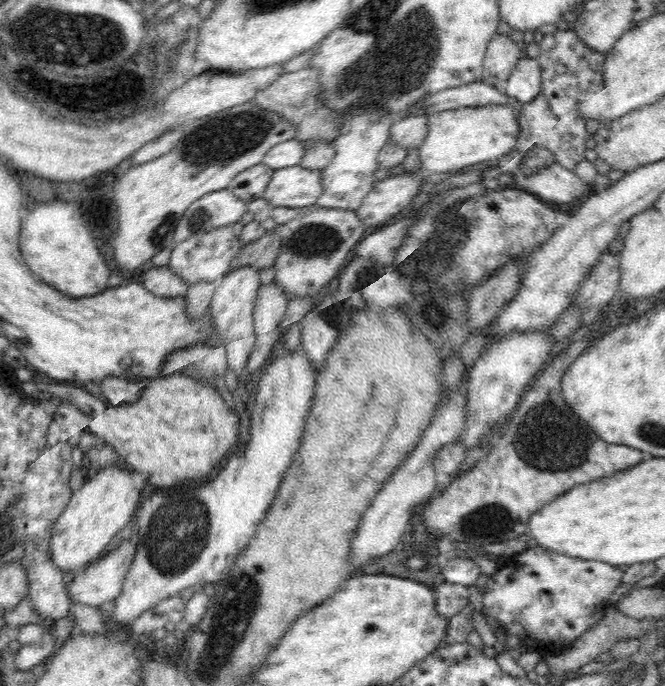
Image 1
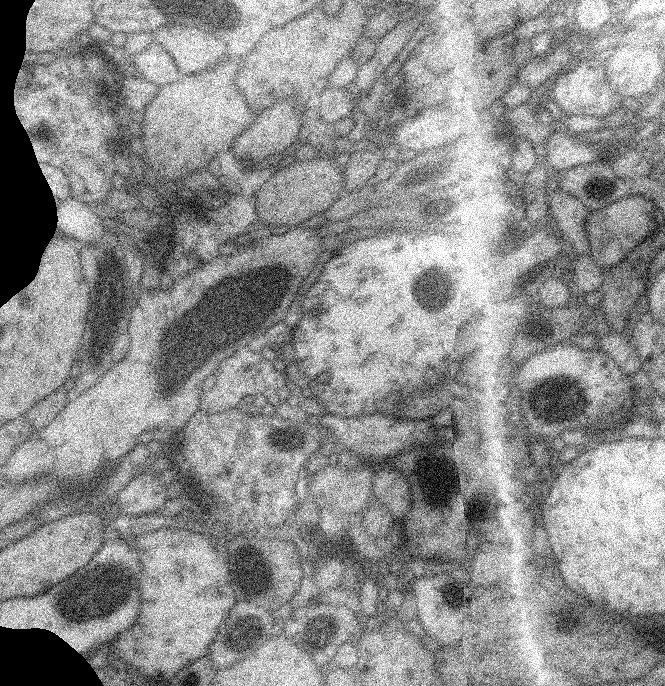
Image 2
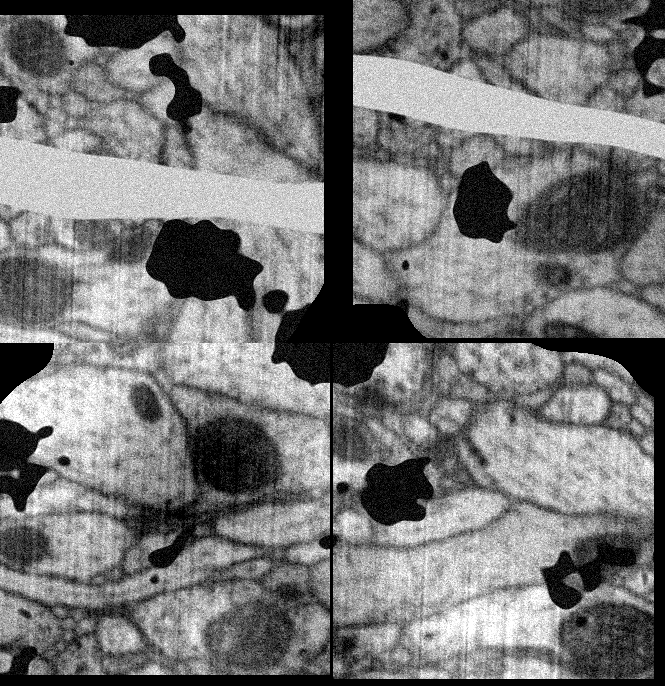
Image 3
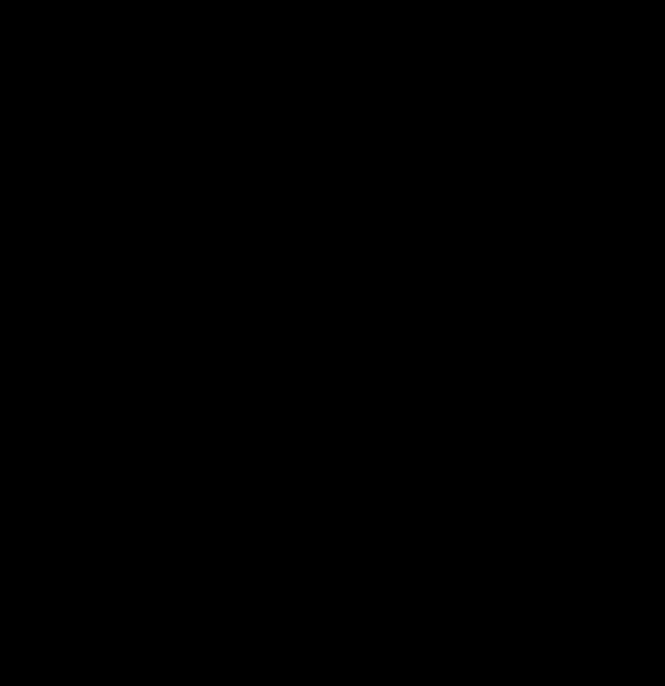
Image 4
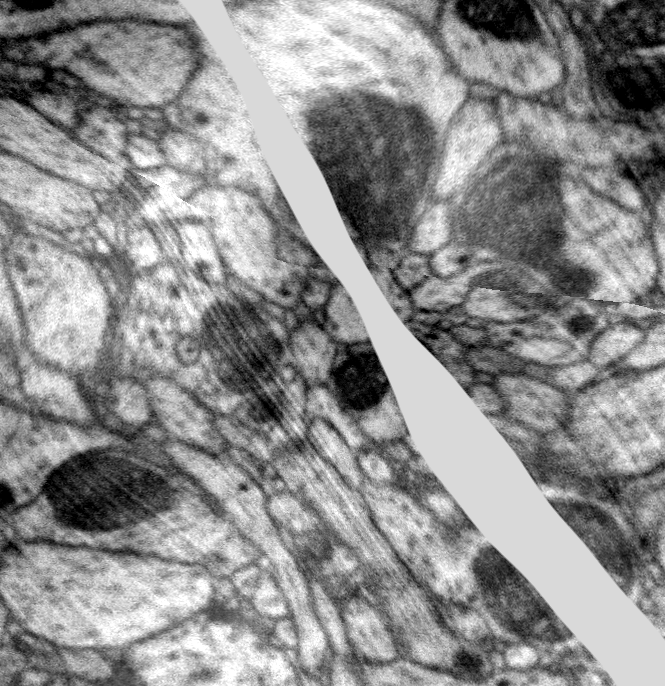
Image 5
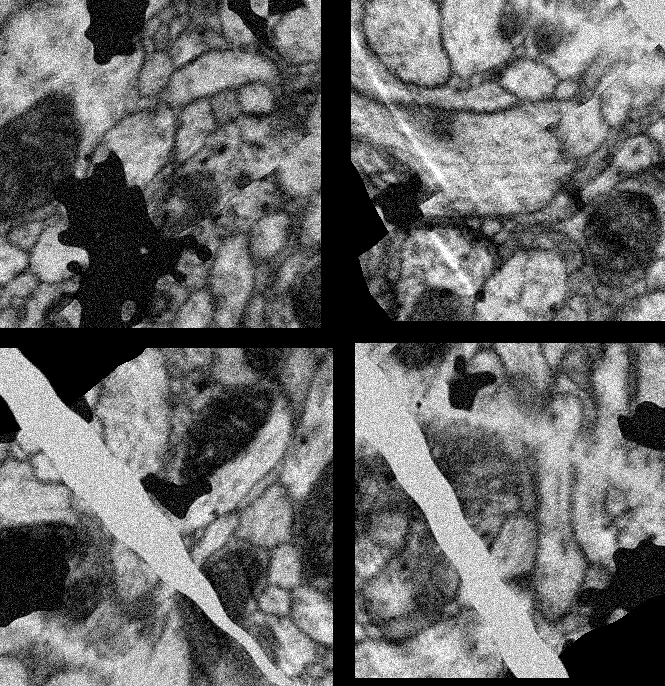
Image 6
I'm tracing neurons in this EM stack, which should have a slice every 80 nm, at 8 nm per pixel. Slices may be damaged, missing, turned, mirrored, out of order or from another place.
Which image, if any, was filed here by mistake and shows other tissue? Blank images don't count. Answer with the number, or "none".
2

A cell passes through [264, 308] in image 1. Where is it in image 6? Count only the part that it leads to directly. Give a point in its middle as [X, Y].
[615, 100]

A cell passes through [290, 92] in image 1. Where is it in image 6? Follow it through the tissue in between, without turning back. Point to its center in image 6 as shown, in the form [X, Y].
[266, 519]

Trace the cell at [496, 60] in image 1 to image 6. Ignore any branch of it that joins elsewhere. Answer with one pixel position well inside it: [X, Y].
[157, 72]

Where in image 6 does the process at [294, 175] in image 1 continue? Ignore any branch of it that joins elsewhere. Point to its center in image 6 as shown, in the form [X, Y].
[1, 263]

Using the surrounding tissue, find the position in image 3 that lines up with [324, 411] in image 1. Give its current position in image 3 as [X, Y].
[405, 610]

